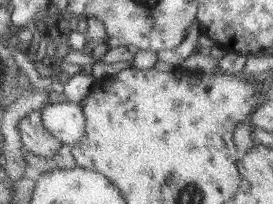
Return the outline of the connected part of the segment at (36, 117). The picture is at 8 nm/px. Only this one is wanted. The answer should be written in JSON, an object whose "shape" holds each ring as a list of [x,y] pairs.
{"shape":[[[41,112],[27,114],[20,123],[19,130],[23,144],[23,152],[29,152],[31,157],[52,159],[61,148],[62,142],[44,128]]]}

